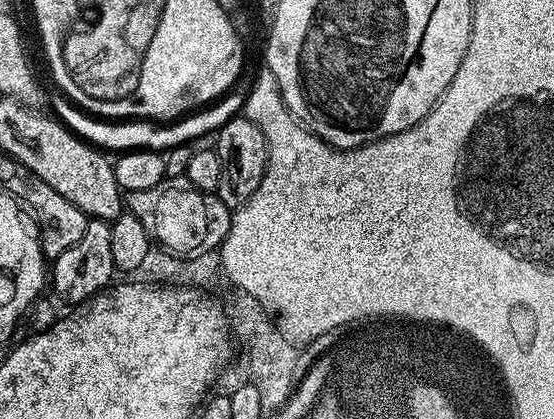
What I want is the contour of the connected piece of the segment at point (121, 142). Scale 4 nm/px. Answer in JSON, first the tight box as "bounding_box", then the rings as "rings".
{"bounding_box":[51,89,246,151],"rings":[[[238,89],[230,90],[211,106],[202,108],[197,112],[188,114],[175,122],[166,124],[167,127],[153,127],[152,122],[143,119],[127,119],[124,121],[106,121],[95,118],[75,106],[64,94],[56,93],[51,99],[51,110],[58,120],[71,129],[76,136],[98,148],[119,149],[118,151],[166,151],[173,146],[188,144],[209,132],[216,132],[225,122],[231,120],[243,108],[246,94]]]}

